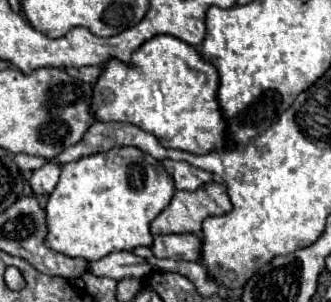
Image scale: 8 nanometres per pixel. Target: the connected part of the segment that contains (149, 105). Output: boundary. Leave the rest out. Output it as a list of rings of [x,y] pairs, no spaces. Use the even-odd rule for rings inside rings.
[[[155,35],[133,53],[131,67],[117,59],[105,63],[103,73],[93,89],[93,111],[95,119],[99,121],[127,121],[147,133],[153,133],[163,147],[189,151],[193,155],[207,155],[213,151],[235,147],[235,143],[229,139],[229,131],[217,103],[217,87],[217,69],[201,57],[197,47],[187,45],[173,35]]]

